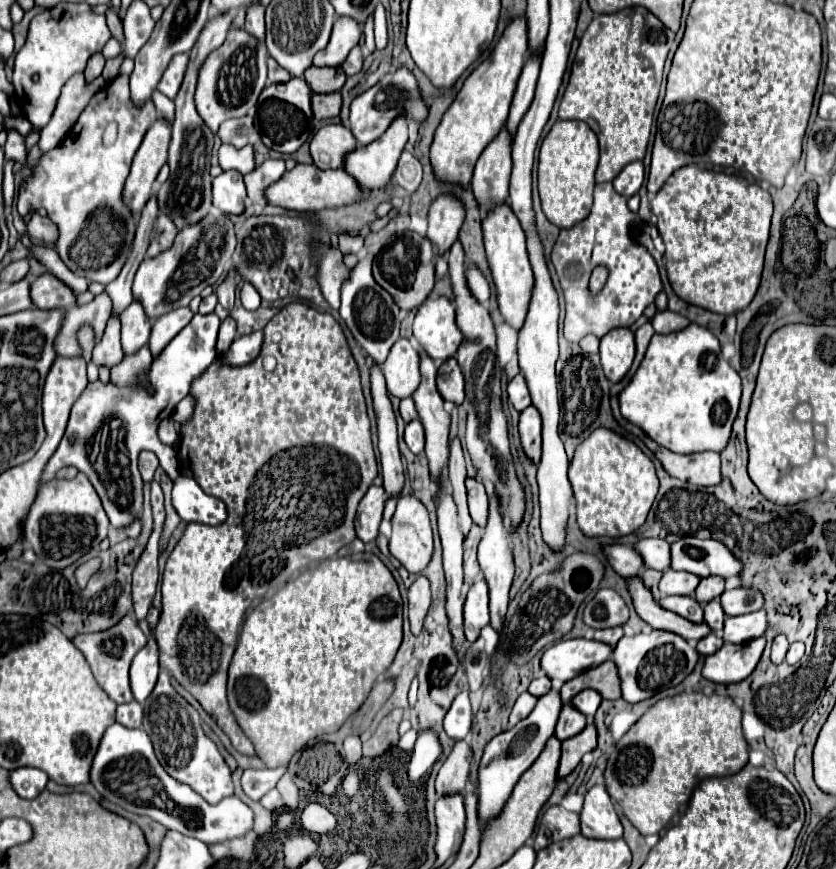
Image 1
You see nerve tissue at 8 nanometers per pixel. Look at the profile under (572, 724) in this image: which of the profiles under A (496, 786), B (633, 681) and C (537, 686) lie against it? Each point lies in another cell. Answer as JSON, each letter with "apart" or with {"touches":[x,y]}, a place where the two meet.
{"A":{"touches":[557,718]},"B":"apart","C":"apart"}

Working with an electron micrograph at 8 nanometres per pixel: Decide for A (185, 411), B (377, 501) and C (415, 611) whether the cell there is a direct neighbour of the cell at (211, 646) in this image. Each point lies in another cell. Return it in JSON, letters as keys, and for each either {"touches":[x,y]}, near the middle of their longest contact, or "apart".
{"A":{"touches":[192,409]},"B":{"touches":[356,510]},"C":"apart"}

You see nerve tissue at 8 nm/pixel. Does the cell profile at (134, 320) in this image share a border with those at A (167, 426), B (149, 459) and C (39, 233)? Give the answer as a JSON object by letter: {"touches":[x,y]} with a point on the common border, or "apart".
{"A":"apart","B":"apart","C":"apart"}

